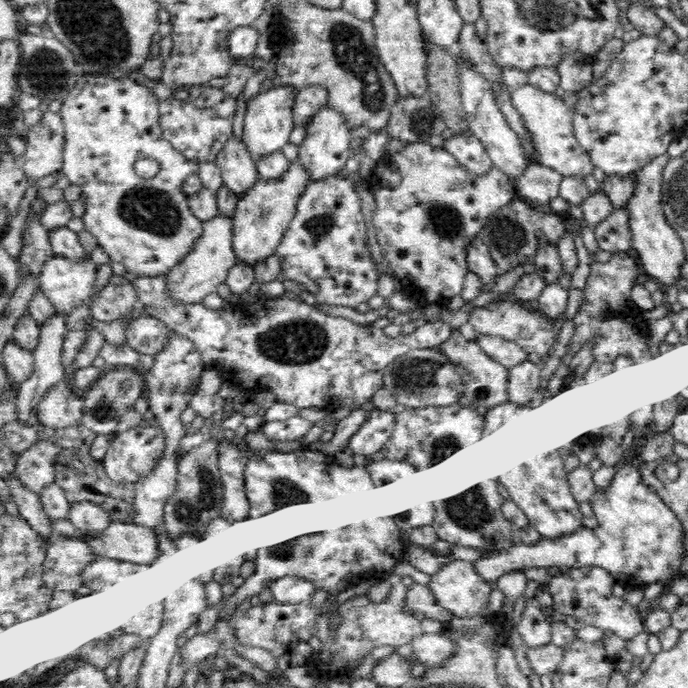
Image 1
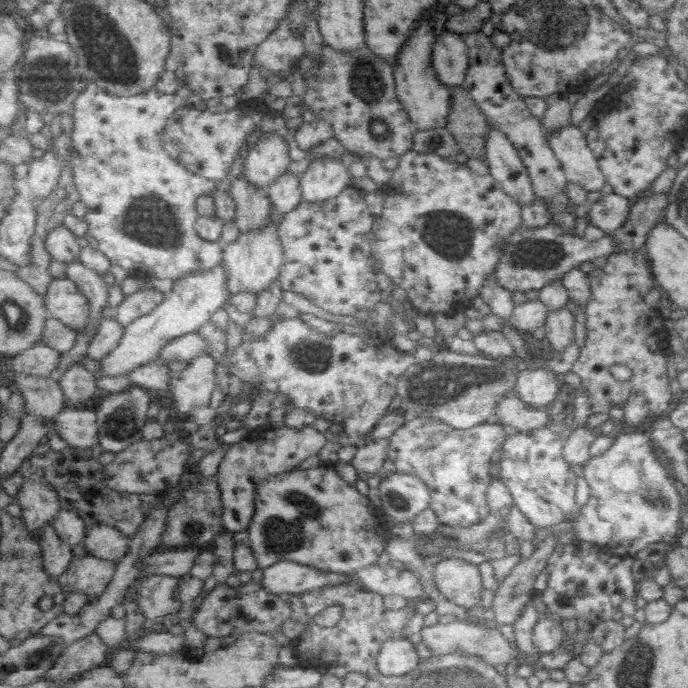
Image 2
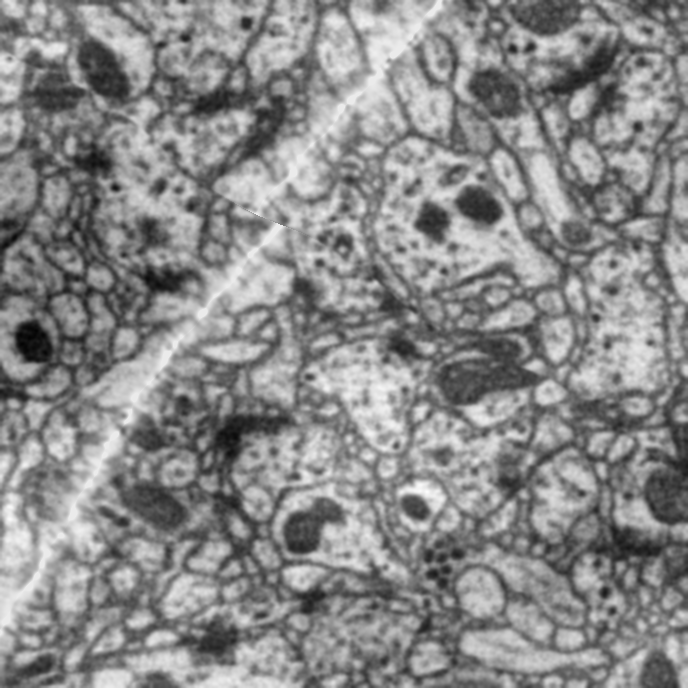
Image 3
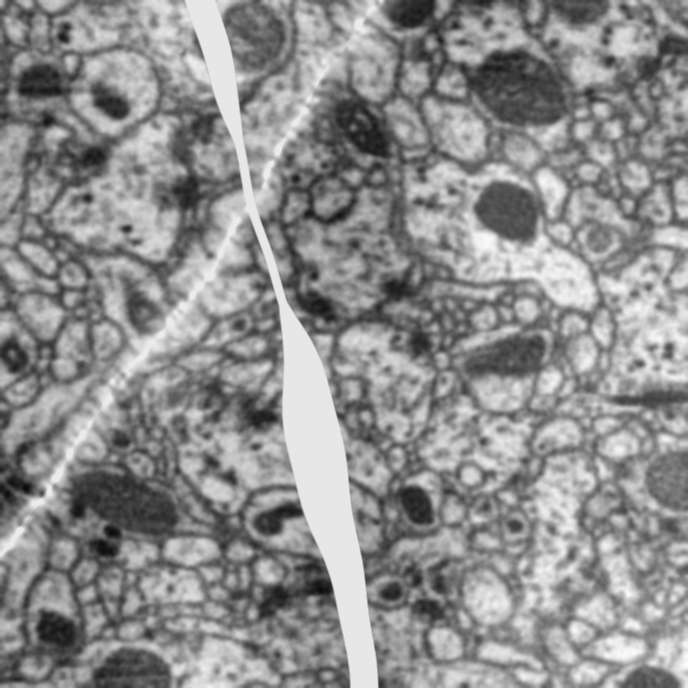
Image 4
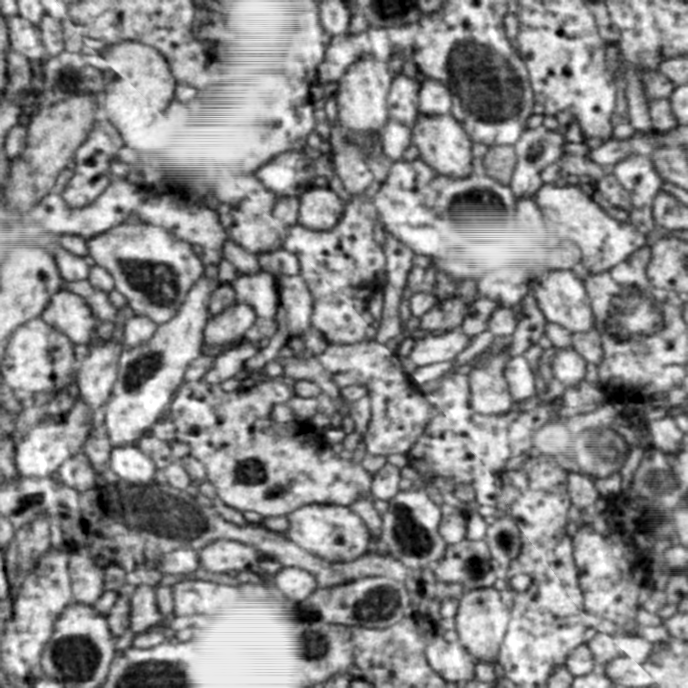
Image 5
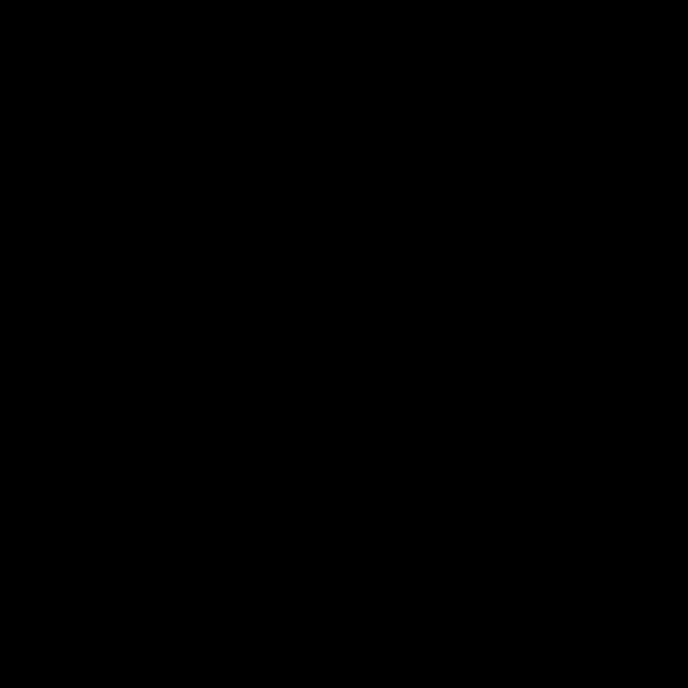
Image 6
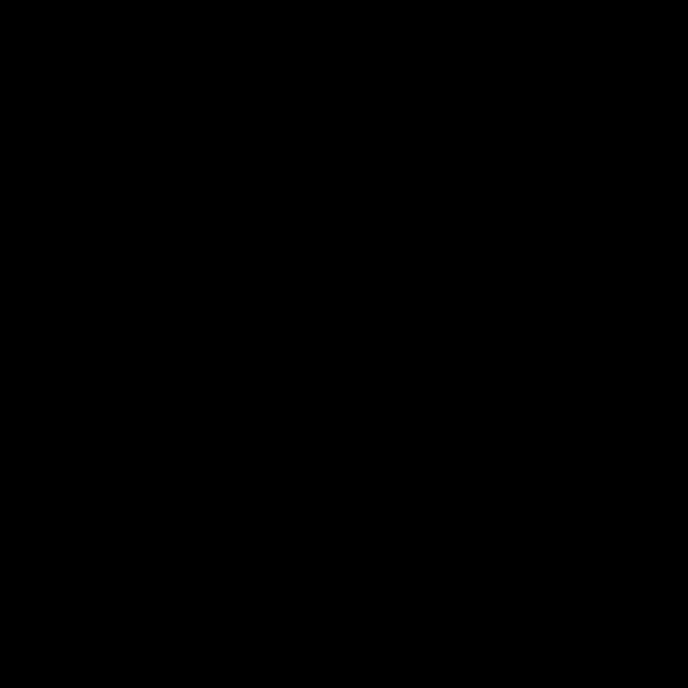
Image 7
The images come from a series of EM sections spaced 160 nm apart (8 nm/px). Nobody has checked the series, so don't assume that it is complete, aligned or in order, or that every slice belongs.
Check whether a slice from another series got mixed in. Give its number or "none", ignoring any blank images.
none

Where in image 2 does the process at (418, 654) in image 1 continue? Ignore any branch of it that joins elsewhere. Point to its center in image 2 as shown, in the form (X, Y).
(458, 637)

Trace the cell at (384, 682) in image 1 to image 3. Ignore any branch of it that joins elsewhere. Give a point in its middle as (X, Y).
(430, 657)

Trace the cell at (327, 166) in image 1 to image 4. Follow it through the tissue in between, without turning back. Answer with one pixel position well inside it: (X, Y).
(331, 198)

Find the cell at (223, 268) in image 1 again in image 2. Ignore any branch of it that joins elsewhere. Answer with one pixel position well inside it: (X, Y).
(194, 301)

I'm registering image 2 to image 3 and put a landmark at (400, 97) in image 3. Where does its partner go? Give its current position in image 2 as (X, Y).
(408, 111)

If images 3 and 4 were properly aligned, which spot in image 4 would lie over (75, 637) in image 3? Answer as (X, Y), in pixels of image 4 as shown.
(50, 632)

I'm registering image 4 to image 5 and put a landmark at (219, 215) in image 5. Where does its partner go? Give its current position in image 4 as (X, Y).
(203, 214)

